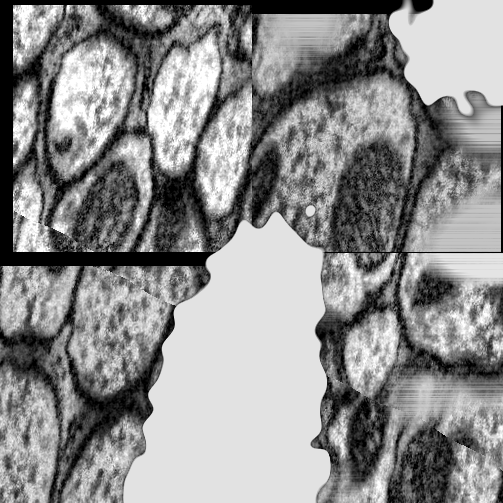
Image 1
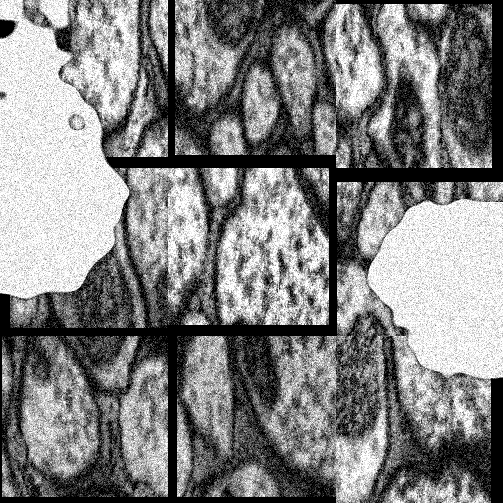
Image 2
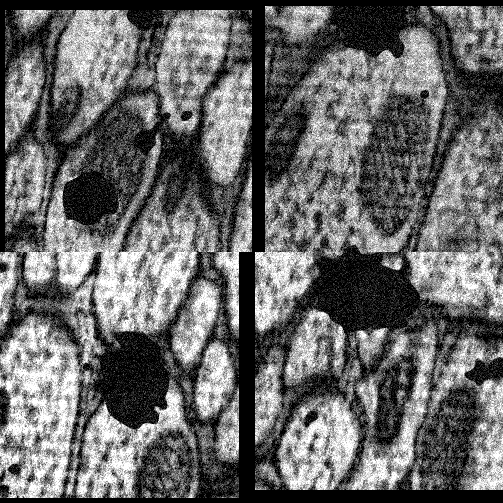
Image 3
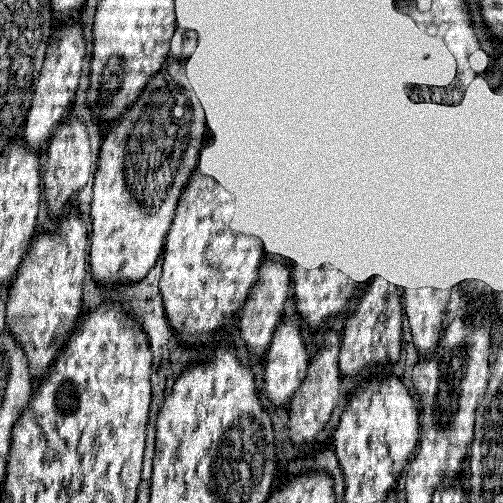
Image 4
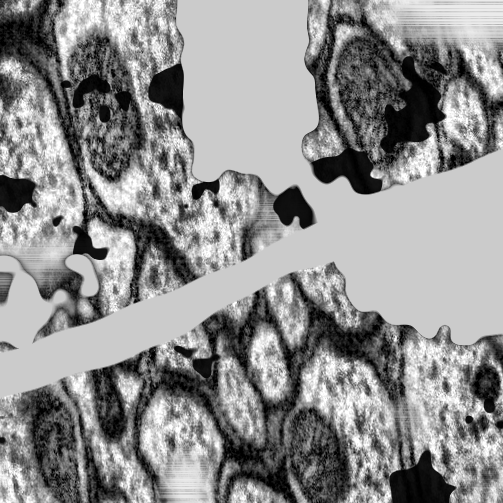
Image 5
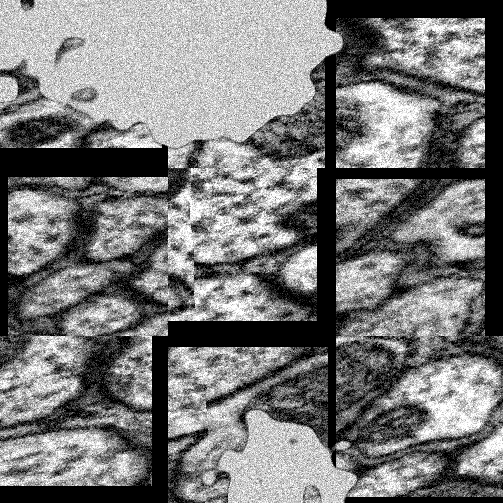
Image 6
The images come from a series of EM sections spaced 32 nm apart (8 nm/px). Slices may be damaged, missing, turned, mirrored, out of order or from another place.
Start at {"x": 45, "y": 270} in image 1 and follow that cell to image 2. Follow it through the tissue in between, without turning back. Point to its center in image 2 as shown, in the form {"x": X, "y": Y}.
{"x": 95, "y": 295}

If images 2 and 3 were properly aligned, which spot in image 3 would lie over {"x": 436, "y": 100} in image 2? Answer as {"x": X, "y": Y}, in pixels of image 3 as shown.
{"x": 417, "y": 427}

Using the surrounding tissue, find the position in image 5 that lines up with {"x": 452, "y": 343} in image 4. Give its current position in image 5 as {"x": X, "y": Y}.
{"x": 87, "y": 311}

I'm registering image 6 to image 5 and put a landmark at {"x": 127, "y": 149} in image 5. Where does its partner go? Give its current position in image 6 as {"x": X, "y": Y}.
{"x": 268, "y": 146}

